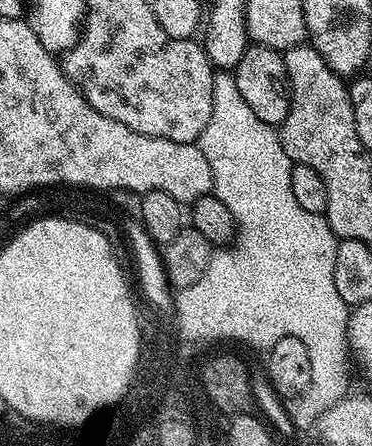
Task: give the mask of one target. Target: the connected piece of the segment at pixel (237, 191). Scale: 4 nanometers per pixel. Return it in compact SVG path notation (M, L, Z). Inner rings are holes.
M215 71L214 85L212 86L212 118L208 118L208 126L204 126L202 137L196 143L202 149L204 158L208 158L208 166L212 166L213 195L218 196L220 202L224 202L224 206L228 206L228 210L232 210L236 235L229 246L223 247L211 255L208 270L204 270L204 275L201 276L200 282L196 282L196 286L188 286L177 293L182 300L178 299L176 295L174 296L181 308L182 329L185 329L185 333L194 341L205 337L223 336L223 333L228 336L245 337L245 340L252 341L251 349L254 350L259 348L269 350L276 342L280 342L280 338L300 338L300 342L304 342L304 346L308 350L308 358L312 358L312 382L310 388L302 396L297 397L295 404L298 405L295 408L293 406L292 415L295 429L313 429L320 417L351 391L349 366L350 364L352 366L352 353L349 344L346 343L346 323L350 321L351 309L344 302L344 298L340 298L340 293L336 291L336 277L332 275L332 270L336 270L336 246L339 237L330 229L330 223L326 220L325 215L308 214L308 210L302 209L296 202L295 196L292 195L292 170L295 163L288 158L282 145L281 135L276 131L275 125L265 124L260 122L260 118L256 118L256 113L250 109L248 102L244 102L239 88L236 87L234 77L229 71Z

